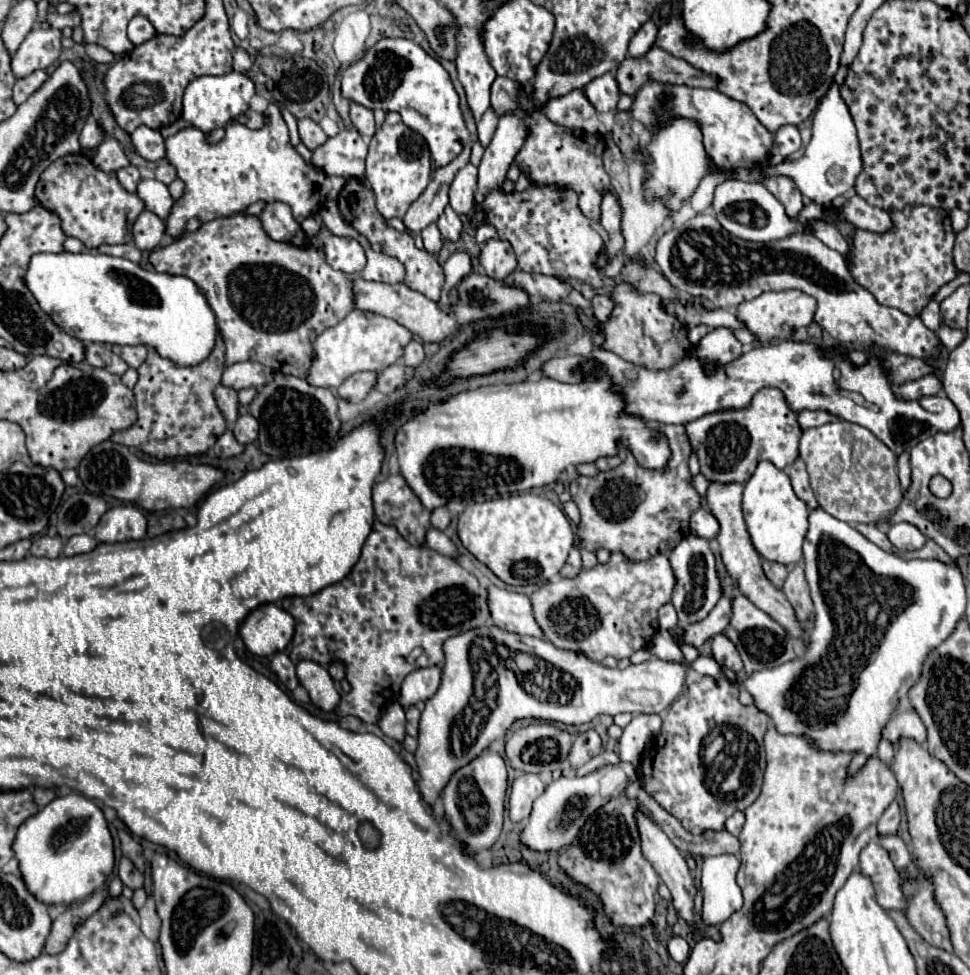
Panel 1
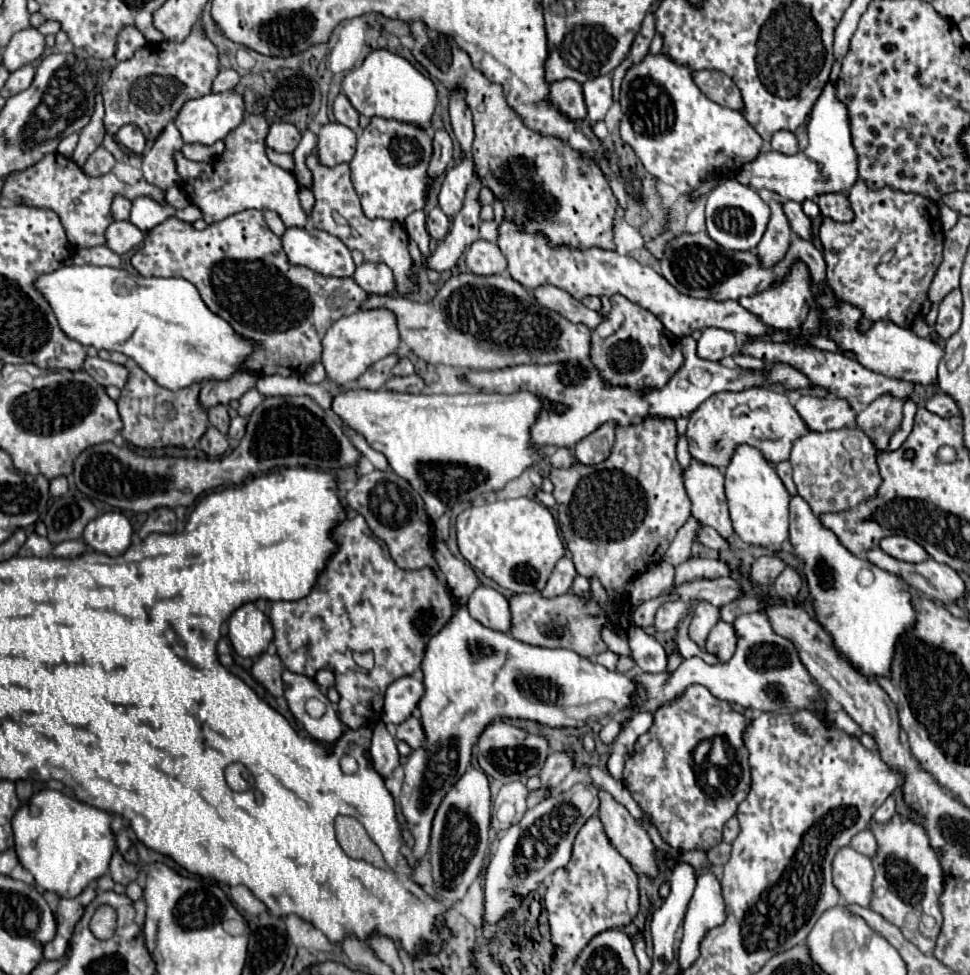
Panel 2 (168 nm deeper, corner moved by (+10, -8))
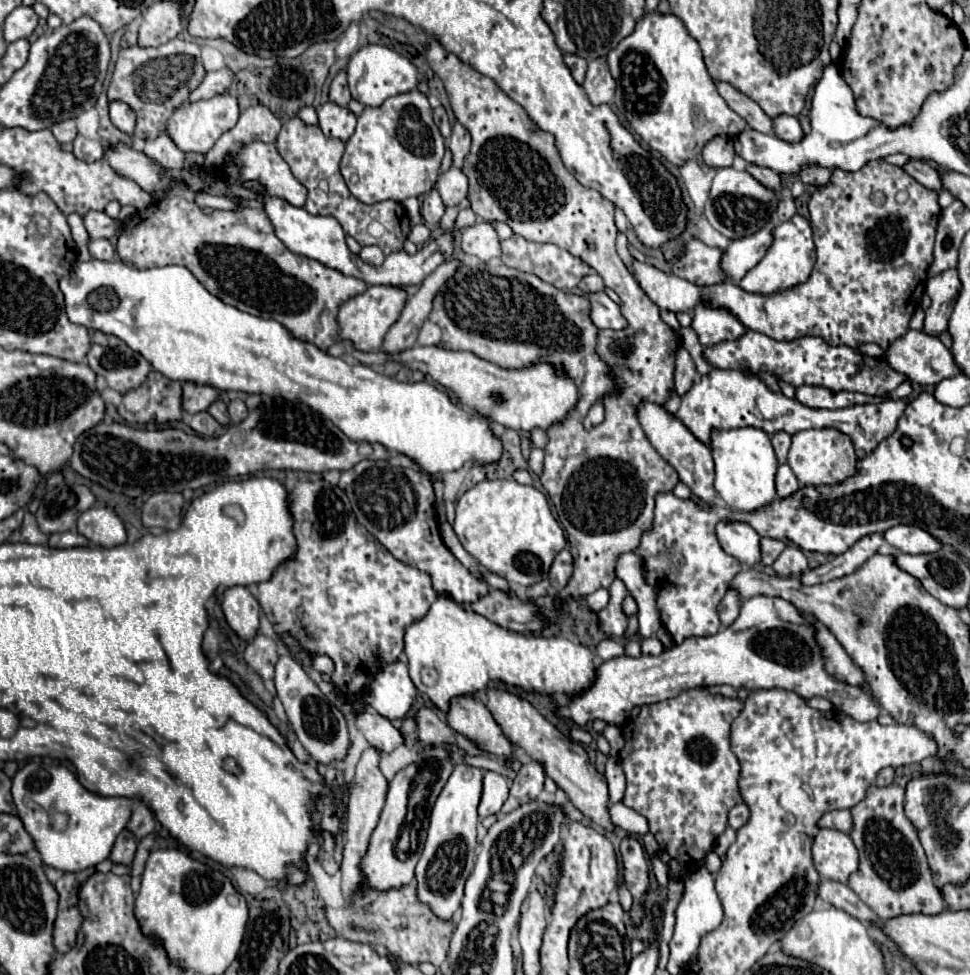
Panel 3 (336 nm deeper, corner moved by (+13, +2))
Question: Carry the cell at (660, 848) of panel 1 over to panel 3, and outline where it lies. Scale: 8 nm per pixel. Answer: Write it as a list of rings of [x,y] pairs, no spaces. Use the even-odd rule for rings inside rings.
[[[499,688],[487,690],[487,708],[491,714],[495,714],[495,722],[503,726],[503,734],[515,742],[521,750],[525,750],[535,762],[543,762],[543,770],[549,778],[555,780],[555,784],[569,796],[573,806],[577,806],[593,824],[601,826],[603,830],[613,830],[613,824],[609,820],[609,792],[605,776],[595,770],[595,766],[589,762],[589,756],[583,746],[573,742],[571,738],[563,736],[551,722],[547,722],[527,700]]]

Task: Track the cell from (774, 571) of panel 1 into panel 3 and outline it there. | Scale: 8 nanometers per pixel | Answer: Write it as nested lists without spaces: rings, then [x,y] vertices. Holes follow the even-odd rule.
[[[761,538],[761,564],[771,566],[775,562],[775,558],[783,552],[783,548],[785,548],[785,544],[781,540]]]

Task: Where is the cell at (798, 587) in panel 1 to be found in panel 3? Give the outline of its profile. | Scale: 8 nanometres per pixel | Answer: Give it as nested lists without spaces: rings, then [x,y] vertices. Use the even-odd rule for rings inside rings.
[[[787,546],[779,558],[773,562],[773,570],[777,572],[777,576],[781,578],[787,578],[787,576],[793,576],[793,574],[801,574],[805,572],[809,566],[807,566],[807,558],[805,554],[801,552],[801,548],[797,546]]]

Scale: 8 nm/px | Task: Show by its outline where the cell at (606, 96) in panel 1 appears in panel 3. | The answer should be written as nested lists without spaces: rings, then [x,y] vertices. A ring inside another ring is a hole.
[[[595,58],[589,62],[583,88],[593,104],[611,104],[615,94],[615,80],[609,72],[605,58]]]

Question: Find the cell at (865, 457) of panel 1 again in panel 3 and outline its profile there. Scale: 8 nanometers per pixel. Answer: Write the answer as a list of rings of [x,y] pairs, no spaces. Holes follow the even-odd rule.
[[[833,428],[821,430],[801,430],[793,436],[793,444],[789,448],[789,466],[795,472],[801,486],[823,486],[843,482],[847,476],[857,472],[857,456],[851,444],[851,438]]]

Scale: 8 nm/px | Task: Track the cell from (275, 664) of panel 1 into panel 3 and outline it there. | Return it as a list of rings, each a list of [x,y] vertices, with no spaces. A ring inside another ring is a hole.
[[[257,634],[245,648],[245,662],[263,678],[271,680],[275,664],[279,660],[277,652],[277,642],[273,638],[267,638],[265,634]]]

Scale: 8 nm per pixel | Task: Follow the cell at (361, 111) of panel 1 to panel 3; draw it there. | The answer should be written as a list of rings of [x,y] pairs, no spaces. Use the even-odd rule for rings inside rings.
[[[341,70],[333,82],[331,82],[331,92],[329,92],[329,100],[339,104],[339,106],[347,106],[347,102],[351,100],[351,94],[349,94],[349,86],[347,86],[347,72]]]

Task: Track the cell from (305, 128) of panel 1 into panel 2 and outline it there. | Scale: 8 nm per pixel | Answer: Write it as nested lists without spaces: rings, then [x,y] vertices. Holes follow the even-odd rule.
[[[280,122],[280,124],[270,124],[270,132],[266,138],[266,146],[274,148],[276,152],[286,152],[292,154],[300,142],[302,134],[294,124]]]

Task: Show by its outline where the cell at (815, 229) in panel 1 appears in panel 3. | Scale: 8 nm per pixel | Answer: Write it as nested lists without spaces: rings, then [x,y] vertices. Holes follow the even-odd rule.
[[[747,164],[747,172],[749,172],[751,176],[755,176],[763,186],[767,186],[767,188],[771,188],[771,190],[781,190],[781,176],[779,176],[777,172],[773,172],[771,168]]]

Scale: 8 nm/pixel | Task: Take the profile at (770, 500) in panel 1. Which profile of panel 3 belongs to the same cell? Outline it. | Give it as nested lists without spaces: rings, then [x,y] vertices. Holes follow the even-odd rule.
[[[753,426],[735,430],[713,430],[711,452],[715,462],[715,490],[731,510],[757,510],[777,498],[775,494],[775,472],[777,458],[771,446],[771,438]]]

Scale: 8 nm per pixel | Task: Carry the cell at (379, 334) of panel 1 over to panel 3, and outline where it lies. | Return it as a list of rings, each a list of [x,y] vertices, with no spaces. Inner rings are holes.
[[[369,286],[367,292],[347,300],[339,308],[339,336],[345,340],[351,340],[355,348],[363,352],[379,350],[383,344],[383,338],[387,330],[397,322],[403,306],[407,302],[407,292],[397,286]]]

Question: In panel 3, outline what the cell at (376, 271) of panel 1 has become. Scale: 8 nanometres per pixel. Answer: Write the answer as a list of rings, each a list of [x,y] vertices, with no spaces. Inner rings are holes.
[[[363,246],[359,252],[359,258],[371,266],[381,266],[385,260],[385,254],[381,252],[379,246]]]

